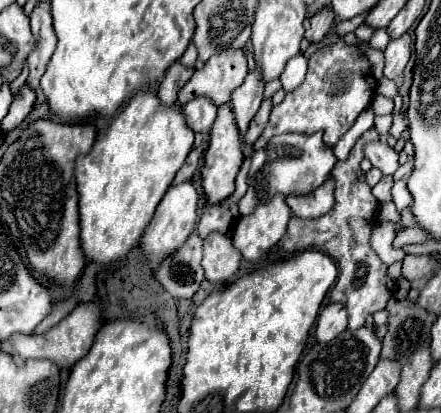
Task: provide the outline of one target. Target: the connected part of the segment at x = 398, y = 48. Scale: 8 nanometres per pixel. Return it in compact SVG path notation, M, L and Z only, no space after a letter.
M409 34L391 40L385 48L385 76L391 80L399 78L403 74L405 64L409 62L409 54L411 54Z

